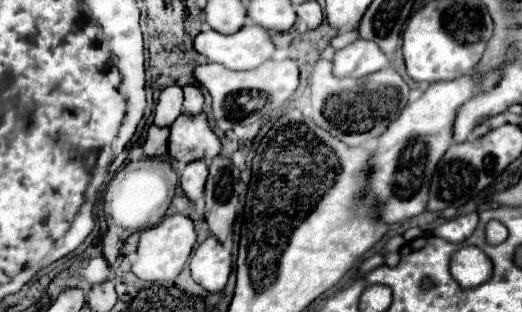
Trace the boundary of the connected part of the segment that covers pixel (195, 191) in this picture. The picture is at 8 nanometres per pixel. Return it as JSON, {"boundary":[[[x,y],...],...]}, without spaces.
{"boundary":[[[197,161],[197,163],[185,165],[185,169],[181,173],[181,187],[183,187],[183,193],[191,201],[199,201],[203,197],[207,175],[209,175],[209,171],[207,171],[207,163],[205,161]]]}

